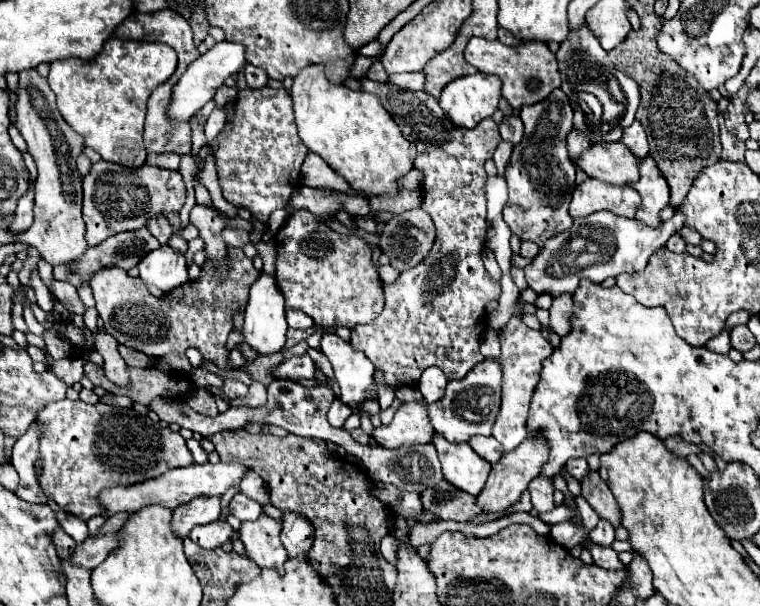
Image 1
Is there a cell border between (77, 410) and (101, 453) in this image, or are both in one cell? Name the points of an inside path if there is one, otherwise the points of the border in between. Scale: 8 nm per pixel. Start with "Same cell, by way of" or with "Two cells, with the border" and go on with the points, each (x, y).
Same cell, by way of (89, 433)

